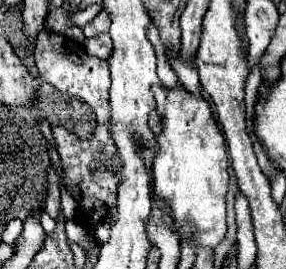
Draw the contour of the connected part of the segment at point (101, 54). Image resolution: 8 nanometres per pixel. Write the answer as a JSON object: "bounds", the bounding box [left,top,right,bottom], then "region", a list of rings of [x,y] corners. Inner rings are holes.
{"bounds":[85,34,113,60],"region":[[[99,34],[99,36],[93,36],[93,38],[87,38],[85,42],[85,52],[91,54],[91,56],[97,56],[97,58],[103,58],[107,60],[109,58],[109,50],[113,50],[113,42],[109,42],[109,34]]]}

